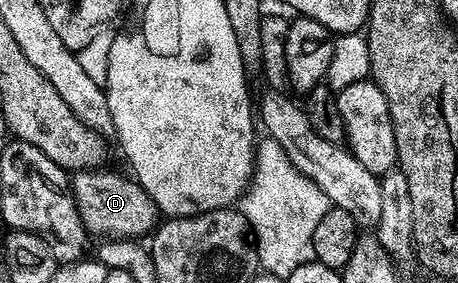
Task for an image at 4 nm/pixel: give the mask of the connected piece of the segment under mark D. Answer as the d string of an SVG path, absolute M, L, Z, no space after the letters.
M101 171L74 172L71 192L86 234L102 233L105 239L131 241L152 234L159 224L157 205L132 176L104 177Z

